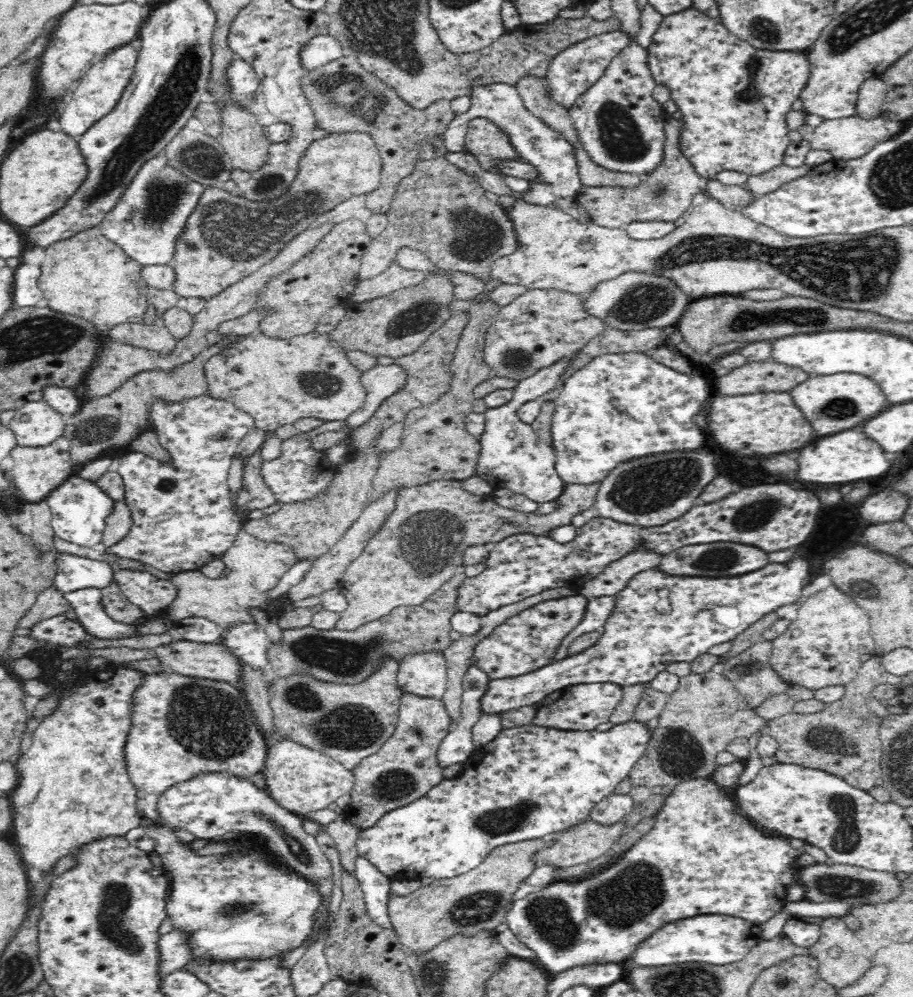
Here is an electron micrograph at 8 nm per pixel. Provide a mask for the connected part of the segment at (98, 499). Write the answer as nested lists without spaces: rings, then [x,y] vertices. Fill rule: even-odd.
[[[74,474],[55,488],[46,498],[52,516],[52,528],[55,536],[66,542],[72,542],[83,547],[91,547],[102,540],[106,520],[114,512],[114,499],[98,486],[97,480],[80,478]]]

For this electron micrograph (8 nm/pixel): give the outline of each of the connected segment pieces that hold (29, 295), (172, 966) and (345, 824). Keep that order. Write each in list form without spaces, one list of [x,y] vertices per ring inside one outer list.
[[[23,261],[16,269],[16,282],[14,282],[13,308],[36,307],[44,298],[43,291],[39,287],[42,268],[38,264],[27,264]]]
[[[172,929],[169,933],[162,935],[156,942],[158,947],[158,975],[160,978],[168,976],[171,972],[184,969],[190,961],[190,945],[188,945],[188,935],[184,931]]]
[[[339,816],[334,821],[326,824],[324,828],[336,842],[343,868],[355,874],[355,861],[356,858],[360,858],[356,847],[360,828],[352,824],[345,816]]]

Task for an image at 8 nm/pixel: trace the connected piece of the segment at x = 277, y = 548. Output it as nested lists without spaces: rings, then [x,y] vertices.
[[[241,530],[232,546],[219,556],[228,574],[211,579],[199,570],[172,574],[171,582],[177,588],[177,597],[164,610],[165,616],[173,623],[188,617],[207,618],[228,630],[244,623],[256,623],[251,613],[253,609],[265,611],[276,617],[284,614],[283,608],[289,604],[287,597],[270,596],[277,582],[288,569],[298,562],[296,551],[287,544],[268,542]]]

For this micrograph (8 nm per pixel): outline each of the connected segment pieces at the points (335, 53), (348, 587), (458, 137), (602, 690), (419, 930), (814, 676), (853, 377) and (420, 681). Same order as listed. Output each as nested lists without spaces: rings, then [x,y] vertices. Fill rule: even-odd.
[[[330,34],[327,36],[317,35],[308,41],[300,51],[300,58],[305,70],[320,68],[320,66],[342,56],[344,56],[344,50],[340,41]]]
[[[442,479],[432,481],[428,484],[406,487],[399,492],[394,512],[390,518],[382,525],[382,528],[370,539],[362,554],[353,560],[346,568],[344,576],[340,582],[340,591],[346,597],[347,607],[339,614],[336,626],[340,630],[351,631],[363,624],[368,624],[373,620],[381,619],[390,614],[396,607],[413,607],[421,605],[446,584],[451,576],[458,573],[463,568],[463,554],[472,545],[492,546],[498,541],[515,534],[532,534],[551,538],[551,530],[559,526],[570,525],[576,514],[590,508],[595,504],[596,495],[600,488],[601,481],[592,484],[566,484],[563,493],[557,498],[560,502],[559,508],[546,515],[517,512],[504,508],[494,502],[492,496],[474,494],[463,487],[461,480]],[[438,510],[448,512],[446,516],[438,516],[436,520],[426,520],[426,522],[416,522],[418,526],[410,528],[404,522],[412,518],[416,512],[434,512]]]
[[[494,83],[477,86],[473,87],[469,96],[471,106],[468,112],[456,115],[442,136],[442,141],[448,152],[463,152],[467,124],[472,118],[487,118],[507,134],[507,138],[510,139],[519,156],[539,172],[541,181],[530,181],[530,190],[523,194],[523,198],[528,203],[550,206],[558,198],[577,194],[579,188],[582,188],[584,184],[582,184],[579,175],[579,164],[576,160],[573,144],[570,140],[566,140],[564,134],[553,128],[550,129],[542,119],[534,116],[525,107],[515,85]]]
[[[594,683],[574,686],[567,686],[559,691],[555,690],[550,694],[553,705],[547,709],[538,709],[533,724],[550,727],[562,731],[586,731],[595,730],[599,724],[609,722],[616,705],[622,700],[622,687],[614,683]]]
[[[547,837],[505,844],[494,848],[480,865],[464,874],[435,879],[432,884],[422,885],[406,896],[391,895],[387,909],[400,944],[407,953],[418,956],[454,935],[471,937],[478,931],[494,932],[504,922],[518,884],[534,872],[538,853],[550,841]]]
[[[828,586],[801,603],[796,620],[772,641],[769,663],[790,685],[798,684],[813,691],[827,686],[845,686],[854,680],[863,663],[876,656],[871,628],[867,612],[849,593]]]
[[[855,373],[814,375],[790,392],[818,434],[834,434],[858,426],[890,406],[876,381]]]
[[[441,652],[408,654],[401,660],[397,683],[404,693],[441,700],[447,685],[447,668]]]

